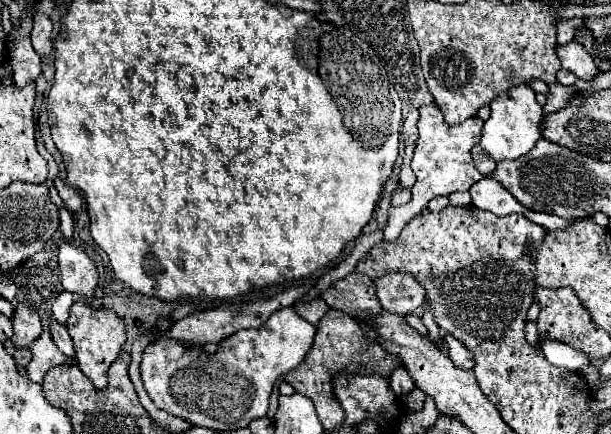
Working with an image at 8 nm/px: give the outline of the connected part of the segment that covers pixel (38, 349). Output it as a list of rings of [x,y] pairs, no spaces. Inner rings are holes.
[[[46,331],[38,341],[34,341],[34,345],[30,345],[30,351],[32,351],[32,361],[28,363],[26,373],[28,373],[28,379],[34,383],[42,383],[46,371],[52,367],[58,367],[62,363],[78,365],[76,358],[62,357],[62,353],[58,353],[58,347],[54,345],[50,333]]]

